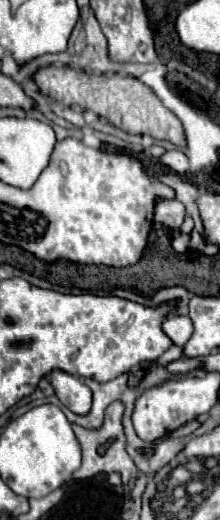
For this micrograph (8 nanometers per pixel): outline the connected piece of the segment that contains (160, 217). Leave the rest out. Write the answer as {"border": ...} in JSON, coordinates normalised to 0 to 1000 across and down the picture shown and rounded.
{"border":[[[791,385],[718,388],[709,400],[700,400],[700,427],[755,431],[764,438],[809,442],[818,431],[836,427],[836,400],[827,400],[827,392],[809,392]]]}

